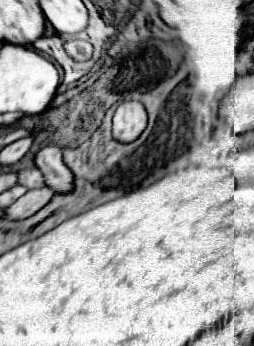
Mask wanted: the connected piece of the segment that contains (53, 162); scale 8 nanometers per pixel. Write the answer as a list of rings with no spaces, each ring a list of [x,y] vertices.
[[[42,147],[36,157],[36,167],[44,173],[46,185],[56,189],[58,193],[66,195],[76,189],[76,177],[72,169],[66,165],[60,147]]]

